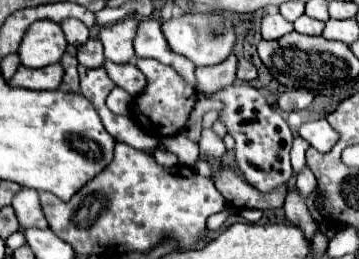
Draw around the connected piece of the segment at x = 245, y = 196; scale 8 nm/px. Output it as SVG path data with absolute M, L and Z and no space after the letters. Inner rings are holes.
M227 166L219 168L219 172L213 174L213 182L215 182L215 188L219 188L223 198L227 200L227 204L233 208L239 208L239 210L243 210L243 208L275 210L275 208L283 206L285 194L287 194L287 184L283 184L281 188L267 192L267 194L257 192L257 188L253 188L235 170L231 170Z

